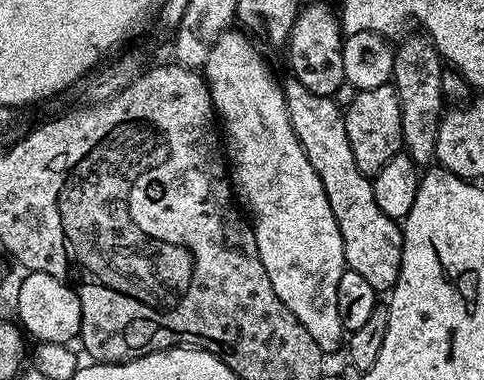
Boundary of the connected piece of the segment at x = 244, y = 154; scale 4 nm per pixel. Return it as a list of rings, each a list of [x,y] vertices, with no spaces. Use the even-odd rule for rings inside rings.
[[[236,30],[223,32],[203,68],[213,98],[213,110],[223,128],[223,139],[231,160],[231,183],[236,194],[240,198],[242,195],[249,206],[248,214],[259,245],[259,257],[263,261],[263,269],[267,269],[267,277],[271,277],[271,285],[275,285],[279,301],[295,313],[299,325],[311,333],[311,341],[315,341],[323,353],[337,351],[340,347],[342,350],[343,328],[339,321],[337,294],[339,277],[343,277],[347,270],[343,237],[339,233],[335,213],[331,213],[323,181],[319,181],[319,173],[311,169],[311,161],[307,161],[303,145],[299,145],[299,137],[295,137],[295,129],[291,129],[282,84],[279,79],[277,83],[268,65],[261,60],[260,53],[253,48],[254,40]]]

